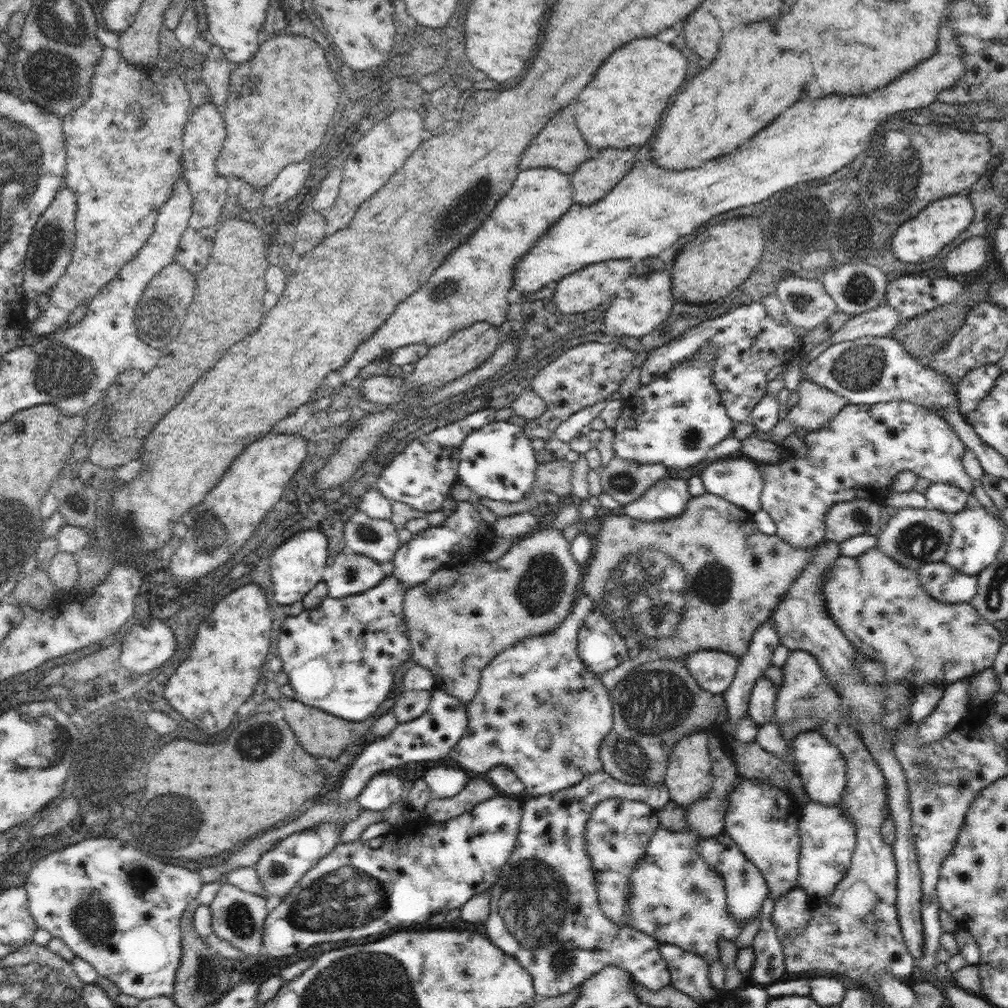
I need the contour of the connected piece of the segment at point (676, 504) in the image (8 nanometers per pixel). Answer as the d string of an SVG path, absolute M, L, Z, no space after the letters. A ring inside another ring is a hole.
M664 478L650 486L638 500L624 506L624 510L626 515L634 519L667 519L682 514L692 497L686 480Z

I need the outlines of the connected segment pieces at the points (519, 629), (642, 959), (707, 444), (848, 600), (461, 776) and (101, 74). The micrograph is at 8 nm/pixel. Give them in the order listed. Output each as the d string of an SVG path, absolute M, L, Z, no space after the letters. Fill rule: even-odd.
M552 526L512 544L495 562L484 560L483 553L472 554L457 568L459 577L449 589L427 593L423 583L407 590L404 595L404 620L414 664L433 674L434 690L444 691L466 706L477 694L480 674L490 660L518 640L556 630L558 624L570 615L585 570L571 555L570 543L563 531Z
M600 769L590 773L574 786L560 790L556 794L538 796L532 800L522 800L520 833L516 845L506 864L500 869L498 881L492 885L489 917L485 922L486 936L504 954L519 960L533 978L533 987L538 997L555 997L582 985L590 976L606 966L618 966L648 989L659 991L671 984L670 969L659 952L659 942L652 936L632 928L620 928L600 907L598 890L594 880L592 858L586 850L584 830L592 812L603 800L620 798L637 800L655 810L666 807L671 800L668 787L663 784L636 786L612 778Z
M716 351L698 352L683 366L676 364L672 370L662 374L650 384L640 386L636 394L626 401L626 412L616 420L614 427L614 452L622 460L634 460L638 464L664 464L666 468L690 468L694 464L705 464L711 456L712 448L730 436L734 430L734 422L728 416L723 405L720 392L712 380L712 365L716 363Z
M878 547L870 548L870 550L857 557L838 555L838 557L832 561L830 569L826 571L826 581L822 583L822 594L824 594L824 598L826 598L830 618L838 624L840 630L849 638L849 641L857 650L860 650L868 660L878 660L878 662L880 662L880 667L883 669L882 685L884 687L896 687L897 685L906 684L913 696L913 700L917 692L922 691L923 687L927 685L939 684L940 687L946 689L950 684L958 680L972 677L974 674L993 667L992 664L994 664L996 655L1004 643L1000 632L992 624L980 617L980 613L974 609L974 605L972 605L971 602L944 603L938 599L934 599L934 597L922 587L922 583L920 583L920 579L918 579L917 571L900 565L898 561L886 555L886 553L884 553L882 549L878 549Z
M447 765L425 770L423 779L431 792L438 797L451 797L458 794L469 780L466 770Z
M103 47L102 57L96 63L96 72L90 81L90 97L81 107L74 109L68 113L64 120L62 120L62 131L64 131L64 138L66 138L66 174L64 176L64 183L67 188L74 194L76 198L77 212L75 220L75 247L71 264L67 267L66 272L60 277L52 287L52 294L48 303L44 305L38 319L31 322L26 322L21 333L22 338L33 336L44 336L46 334L54 334L61 330L68 318L77 309L83 309L83 305L89 302L118 274L118 271L124 267L134 256L138 254L139 250L146 244L147 240L153 233L153 229L158 219L161 209L164 204L173 196L176 182L180 178L180 174L184 171L183 168L183 132L186 120L188 120L192 108L190 107L190 93L186 89L186 80L183 78L181 72L176 69L160 69L155 65L152 67L136 68L132 64L128 64L119 49L111 47Z

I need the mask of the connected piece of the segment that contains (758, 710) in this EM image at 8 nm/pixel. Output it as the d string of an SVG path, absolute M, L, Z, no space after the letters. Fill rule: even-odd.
M760 676L751 692L748 710L748 717L753 720L755 728L772 721L777 695L778 690L768 676Z

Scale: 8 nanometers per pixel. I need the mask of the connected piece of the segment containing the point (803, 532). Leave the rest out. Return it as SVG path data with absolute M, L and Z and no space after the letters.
M896 400L883 403L859 405L848 403L836 416L816 431L808 431L804 444L808 451L804 456L790 453L786 459L775 464L760 463L763 490L761 506L775 522L777 535L796 548L810 549L825 541L826 513L832 505L842 501L871 499L871 489L890 486L893 479L903 471L911 471L917 477L935 482L950 482L964 491L974 494L975 481L964 471L962 457L966 447L952 424L938 411L926 409L910 401Z

